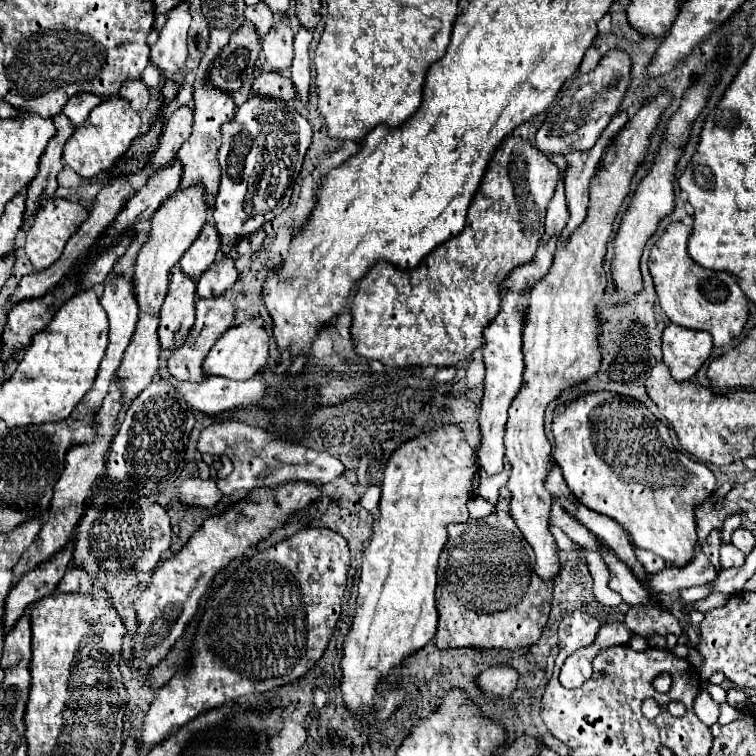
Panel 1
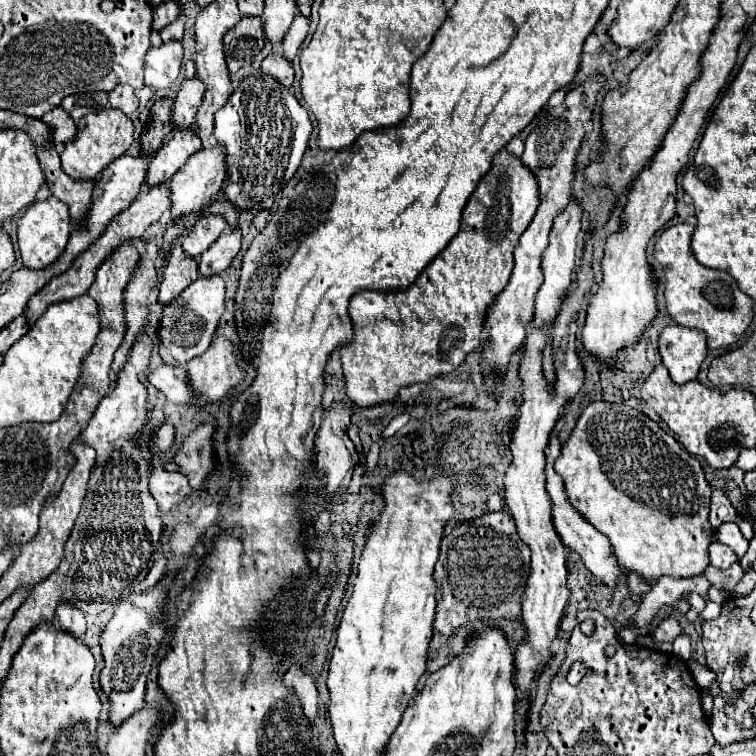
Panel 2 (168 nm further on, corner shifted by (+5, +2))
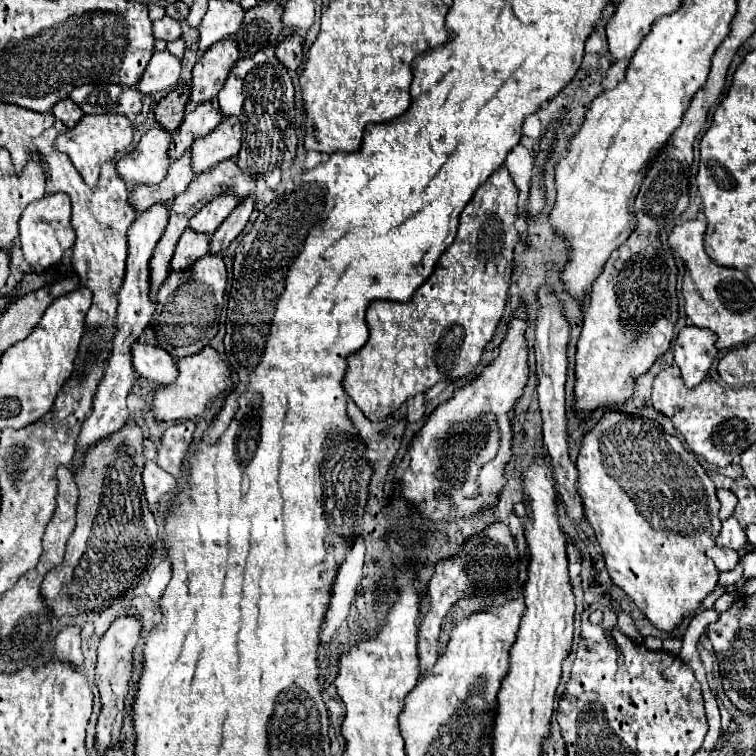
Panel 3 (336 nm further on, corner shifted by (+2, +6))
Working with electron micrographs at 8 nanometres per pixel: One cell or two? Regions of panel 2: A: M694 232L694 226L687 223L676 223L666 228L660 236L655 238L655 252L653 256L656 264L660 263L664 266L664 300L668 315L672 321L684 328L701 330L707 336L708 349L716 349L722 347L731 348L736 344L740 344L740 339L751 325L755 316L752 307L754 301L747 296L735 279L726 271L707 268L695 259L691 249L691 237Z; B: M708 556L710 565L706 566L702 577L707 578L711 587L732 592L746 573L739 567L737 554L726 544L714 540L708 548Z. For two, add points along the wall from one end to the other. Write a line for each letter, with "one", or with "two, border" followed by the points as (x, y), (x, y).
A: one
B: two, border (737, 562), (735, 561), (724, 569), (710, 565)

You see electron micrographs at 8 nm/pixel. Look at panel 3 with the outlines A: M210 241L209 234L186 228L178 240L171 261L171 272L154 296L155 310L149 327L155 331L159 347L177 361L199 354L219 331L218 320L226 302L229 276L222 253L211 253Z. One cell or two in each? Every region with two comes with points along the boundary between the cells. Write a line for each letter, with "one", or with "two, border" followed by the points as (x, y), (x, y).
A: two, border (210, 253), (198, 257), (181, 271), (171, 271)

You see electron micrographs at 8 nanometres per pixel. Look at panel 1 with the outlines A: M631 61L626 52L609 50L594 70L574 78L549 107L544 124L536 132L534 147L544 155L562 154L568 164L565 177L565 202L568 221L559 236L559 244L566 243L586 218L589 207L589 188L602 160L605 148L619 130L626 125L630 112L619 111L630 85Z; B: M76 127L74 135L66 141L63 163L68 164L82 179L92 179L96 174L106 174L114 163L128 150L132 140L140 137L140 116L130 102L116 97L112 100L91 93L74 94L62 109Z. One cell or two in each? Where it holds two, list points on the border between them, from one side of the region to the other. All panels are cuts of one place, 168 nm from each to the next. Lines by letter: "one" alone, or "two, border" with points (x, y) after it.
A: two, border (619, 111), (608, 122), (594, 145), (583, 151), (568, 151), (564, 155)
B: two, border (104, 98), (87, 116), (87, 120), (82, 125), (76, 127)

